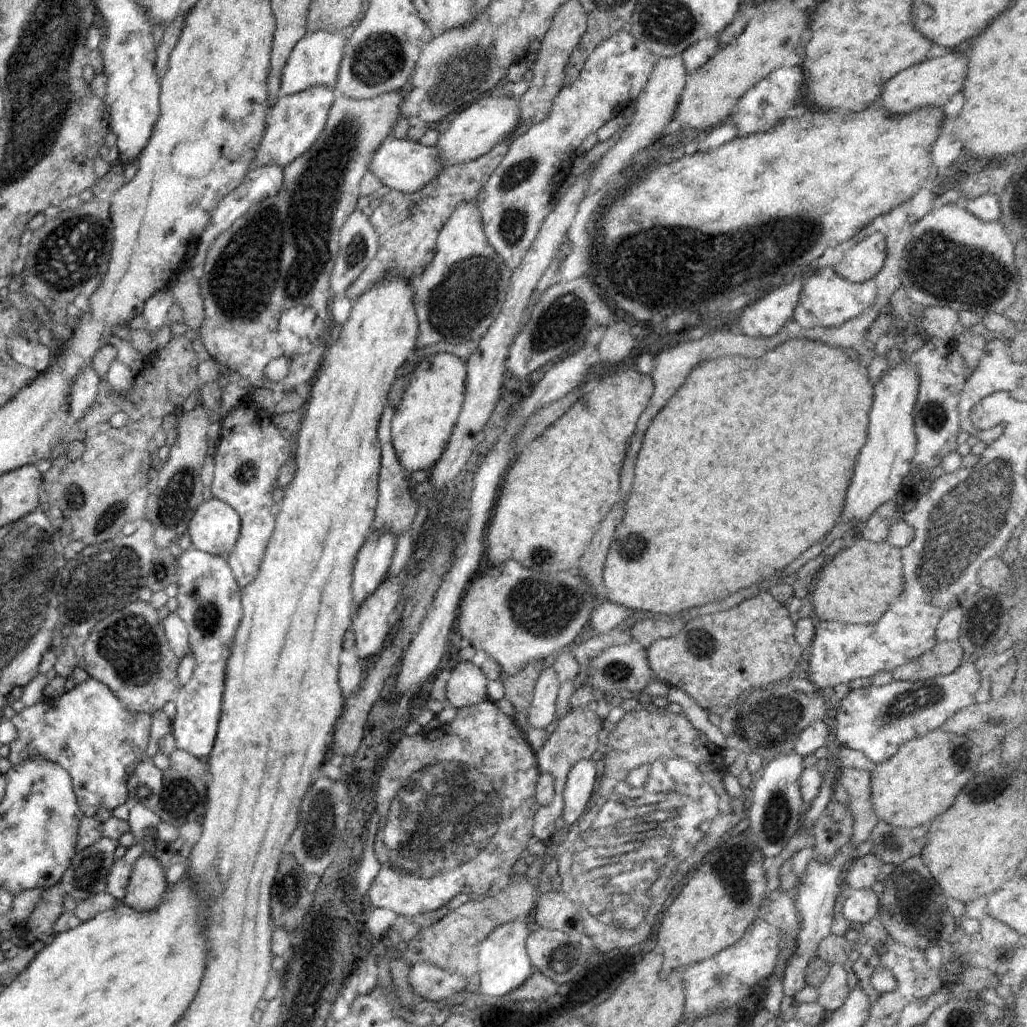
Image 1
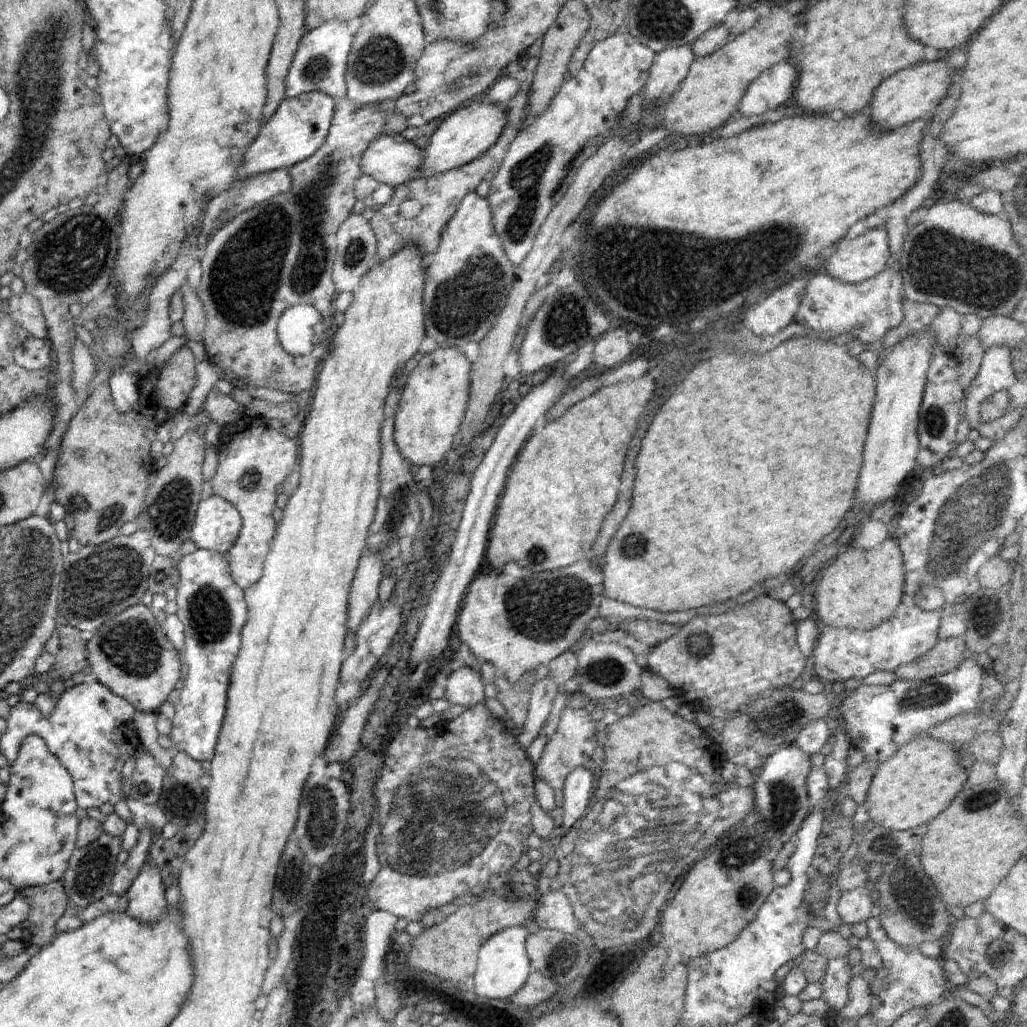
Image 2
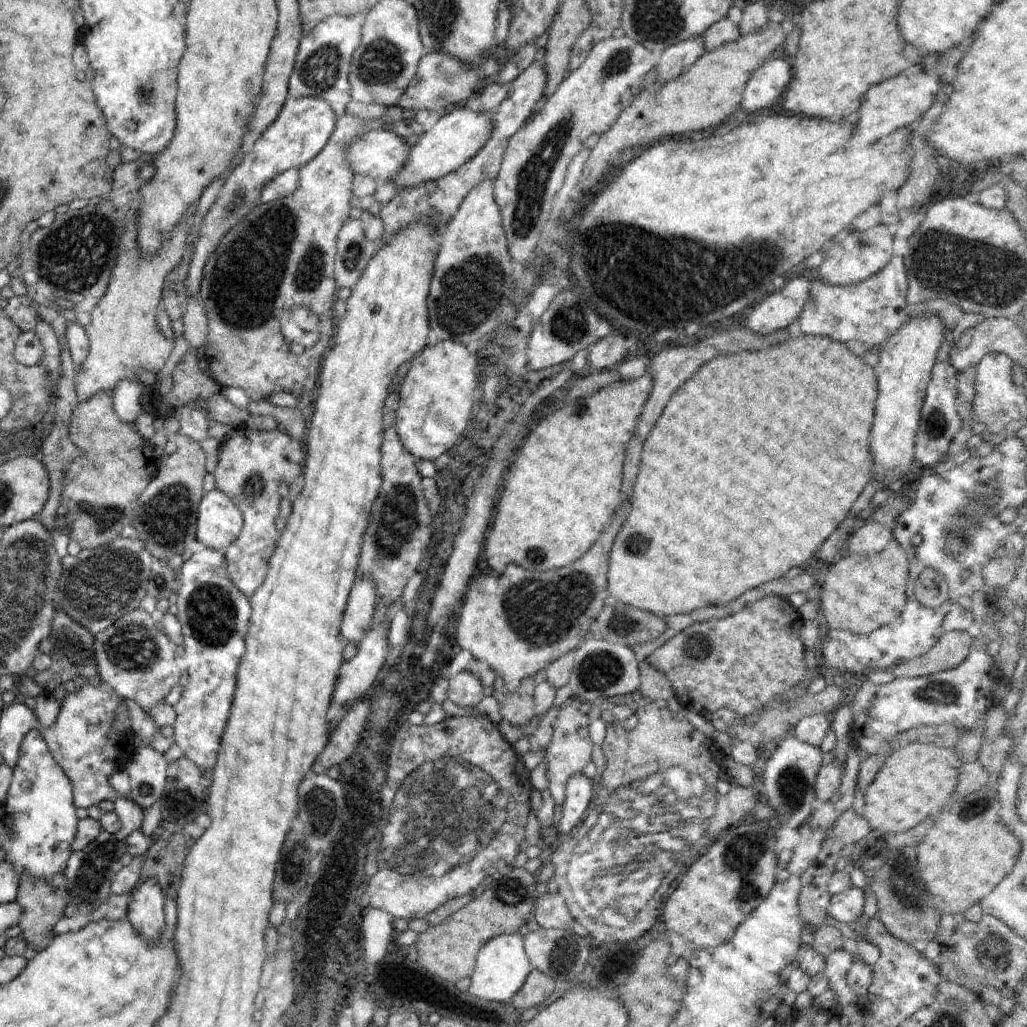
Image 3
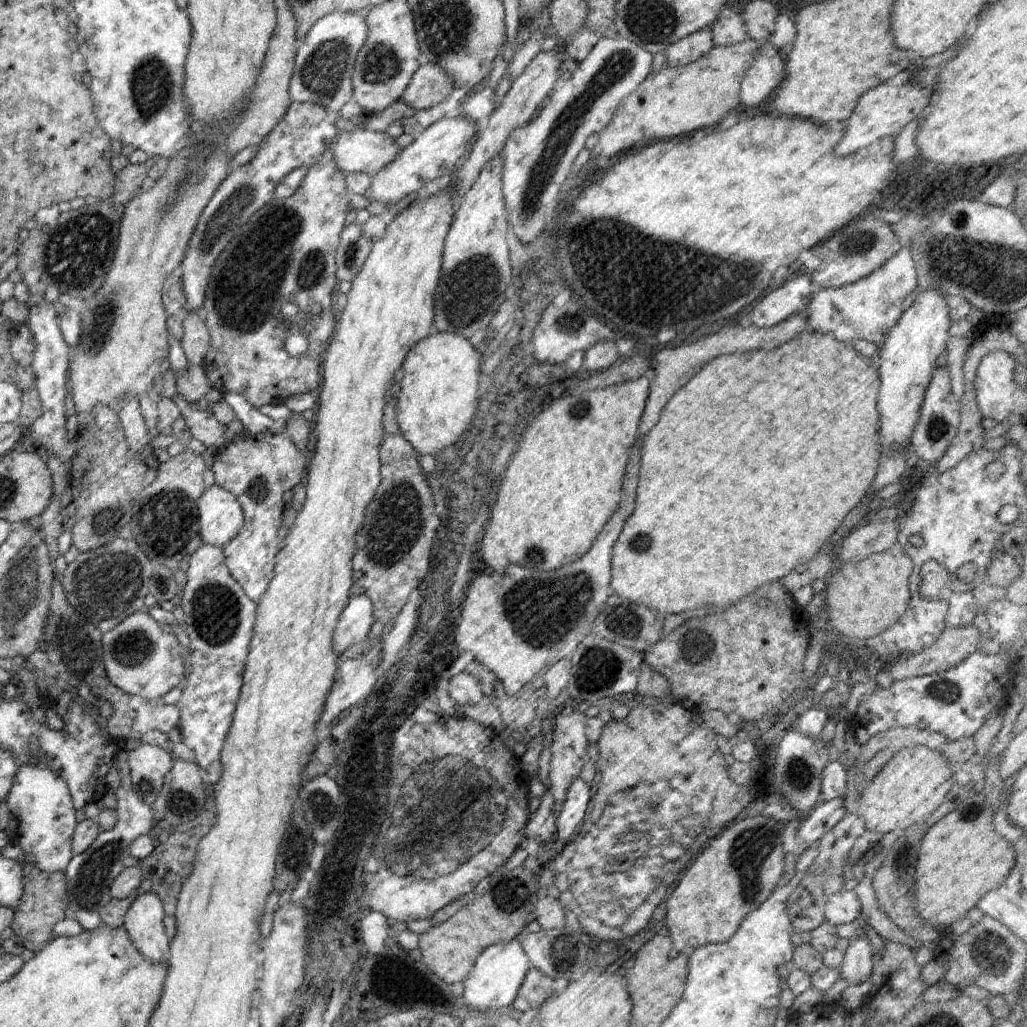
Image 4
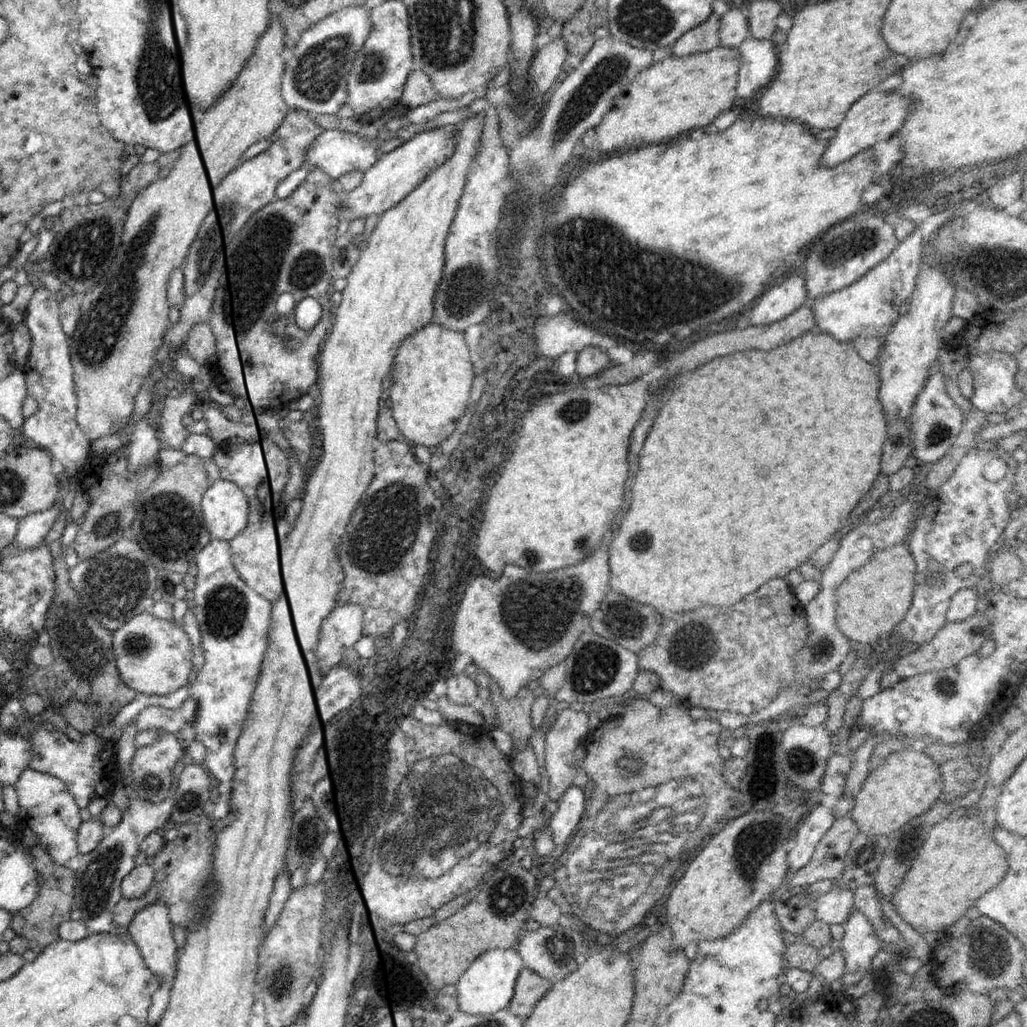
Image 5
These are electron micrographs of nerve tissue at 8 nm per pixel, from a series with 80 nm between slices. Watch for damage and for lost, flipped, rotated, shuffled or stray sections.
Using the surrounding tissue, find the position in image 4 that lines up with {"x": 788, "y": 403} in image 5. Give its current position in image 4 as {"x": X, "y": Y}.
{"x": 790, "y": 402}

